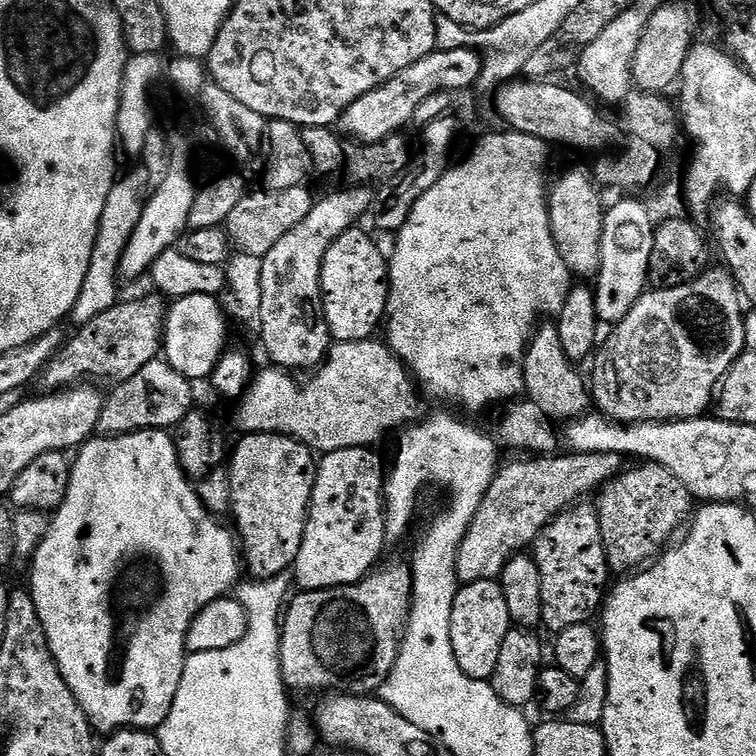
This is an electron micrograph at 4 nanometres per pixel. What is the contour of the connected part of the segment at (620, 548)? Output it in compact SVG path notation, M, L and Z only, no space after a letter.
M636 462L633 465L633 468L625 467L598 492L602 542L609 569L613 573L620 572L616 574L631 573L637 566L647 565L661 555L662 549L669 543L667 540L685 527L694 512L692 492L686 490L686 486L682 486L682 482L678 482L666 466L651 462Z

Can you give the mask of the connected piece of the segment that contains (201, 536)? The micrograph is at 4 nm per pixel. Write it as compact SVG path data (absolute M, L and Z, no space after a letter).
M142 430L121 436L97 435L75 453L72 477L66 498L51 517L52 525L42 538L35 556L30 561L32 584L30 591L38 618L46 630L48 645L56 659L58 670L70 686L74 698L88 716L88 723L97 733L111 734L125 728L156 730L170 714L170 706L178 694L182 682L182 670L186 659L184 636L190 630L197 614L220 596L229 595L237 587L242 576L242 556L238 551L238 540L231 527L223 528L217 517L208 512L196 497L193 481L180 469L176 441L164 430Z

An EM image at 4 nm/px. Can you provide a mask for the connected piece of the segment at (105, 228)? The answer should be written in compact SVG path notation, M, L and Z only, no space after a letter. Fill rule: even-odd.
M142 166L130 174L117 179L113 186L110 197L106 200L106 207L102 212L102 222L99 223L98 238L91 254L91 264L87 270L86 281L82 284L82 293L78 296L78 302L72 311L70 320L75 327L88 325L93 318L96 318L103 311L108 310L118 303L118 282L120 282L119 268L121 256L129 238L133 236L141 214L144 212L144 205L151 187L149 172Z

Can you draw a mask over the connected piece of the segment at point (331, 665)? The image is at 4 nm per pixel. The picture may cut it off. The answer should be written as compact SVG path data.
M407 559L387 560L357 584L313 592L301 591L296 594L300 596L293 595L287 601L280 630L280 669L285 685L293 693L296 691L367 696L375 693L384 683L400 649L400 637L412 598L411 563Z

